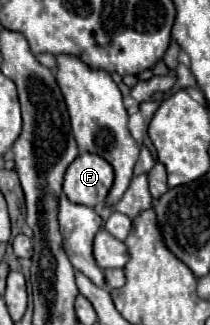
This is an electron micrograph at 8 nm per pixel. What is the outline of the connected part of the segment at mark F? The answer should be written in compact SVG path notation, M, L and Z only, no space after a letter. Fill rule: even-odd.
M81 153L65 173L63 193L73 203L95 207L105 203L113 181L113 167L103 157L93 153Z

